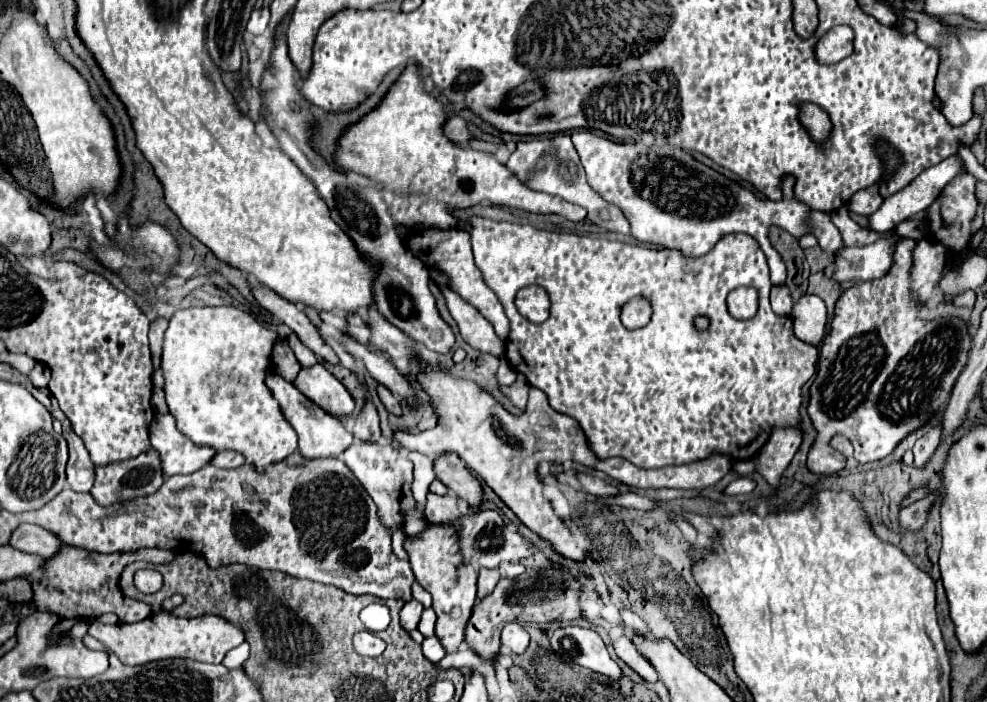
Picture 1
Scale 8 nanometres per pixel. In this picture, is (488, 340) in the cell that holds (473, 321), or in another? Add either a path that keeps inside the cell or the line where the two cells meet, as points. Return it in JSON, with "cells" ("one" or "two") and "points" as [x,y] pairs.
{"cells":"one","points":[[485,329]]}

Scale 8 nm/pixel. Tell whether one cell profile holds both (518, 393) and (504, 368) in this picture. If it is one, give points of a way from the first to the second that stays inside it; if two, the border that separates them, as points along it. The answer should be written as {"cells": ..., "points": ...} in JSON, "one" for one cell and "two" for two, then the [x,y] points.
{"cells":"two","points":[[501,386],[509,387],[510,385],[513,385],[516,382],[516,379],[518,378],[518,373]]}

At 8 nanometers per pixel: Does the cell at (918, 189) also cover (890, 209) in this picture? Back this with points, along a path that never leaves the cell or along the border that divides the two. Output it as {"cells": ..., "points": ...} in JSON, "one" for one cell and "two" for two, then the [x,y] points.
{"cells":"one","points":[[893,206]]}

